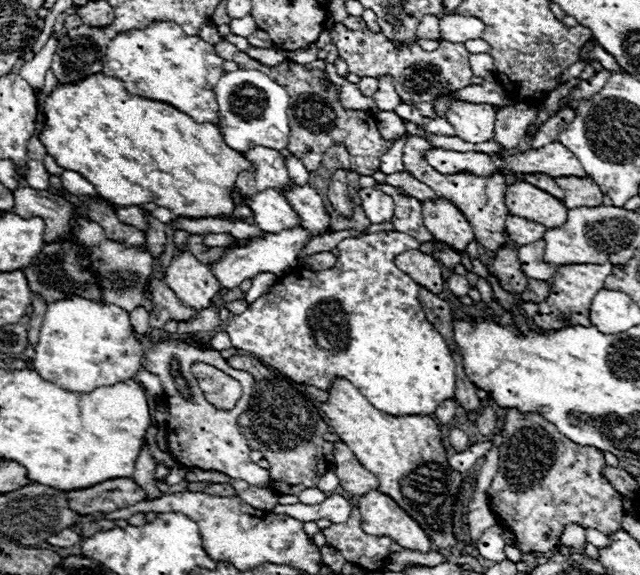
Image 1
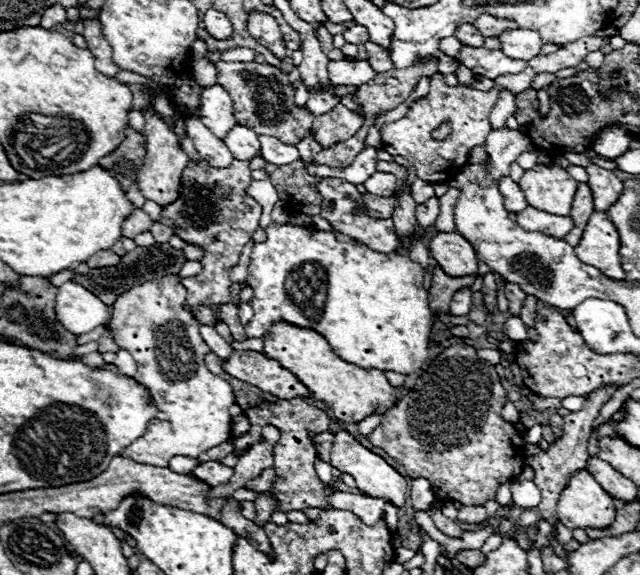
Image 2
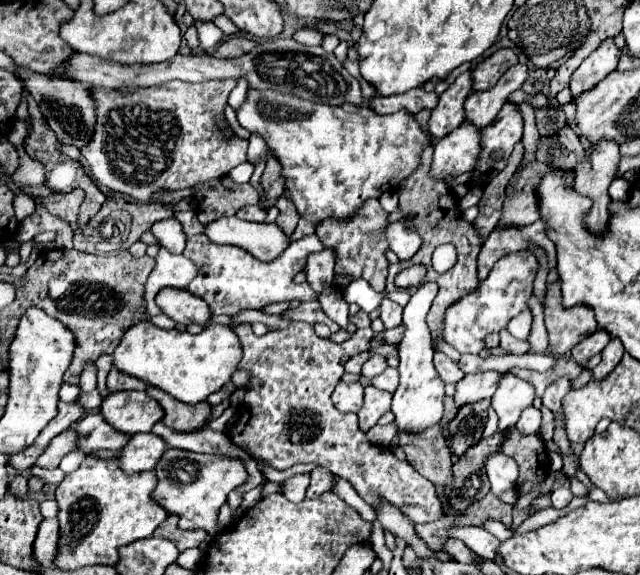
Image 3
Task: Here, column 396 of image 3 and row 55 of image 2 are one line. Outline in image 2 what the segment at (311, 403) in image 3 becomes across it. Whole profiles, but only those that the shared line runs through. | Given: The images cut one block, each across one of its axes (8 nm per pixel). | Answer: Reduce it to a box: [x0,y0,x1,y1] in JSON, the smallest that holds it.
[458,46,526,80]

